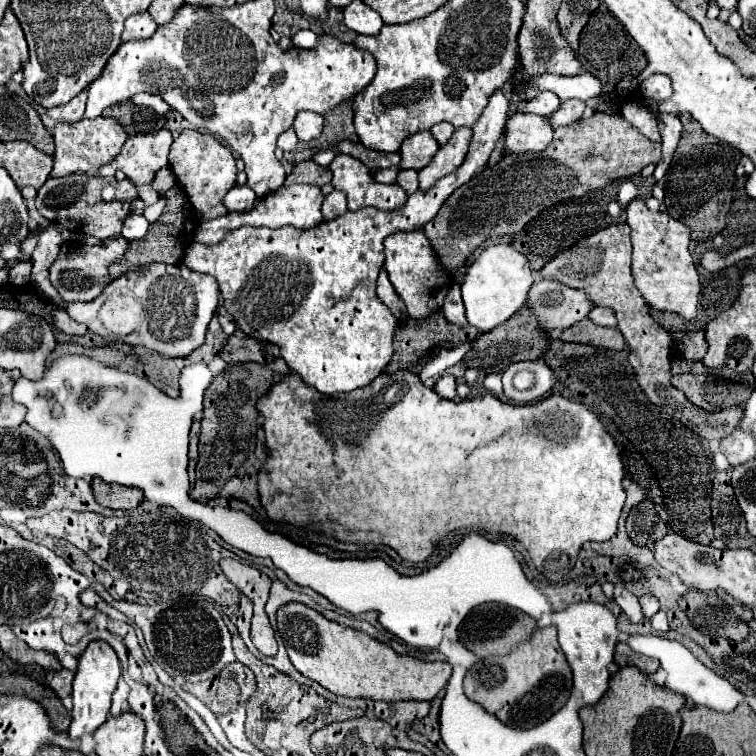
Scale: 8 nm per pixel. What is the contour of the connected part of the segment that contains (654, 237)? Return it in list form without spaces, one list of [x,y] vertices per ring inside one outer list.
[[[640,198],[628,204],[626,214],[626,224],[632,228],[632,274],[636,288],[642,292],[648,306],[656,310],[676,312],[688,322],[694,320],[700,296],[700,282],[692,254],[688,250],[690,228],[674,220],[668,212],[650,212]]]

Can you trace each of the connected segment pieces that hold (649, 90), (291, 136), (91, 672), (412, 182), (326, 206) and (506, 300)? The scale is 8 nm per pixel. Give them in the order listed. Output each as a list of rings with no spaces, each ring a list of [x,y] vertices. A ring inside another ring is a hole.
[[[654,74],[654,76],[646,78],[640,84],[640,90],[642,90],[642,94],[646,98],[652,98],[656,102],[662,102],[662,100],[666,100],[666,98],[672,96],[672,82],[664,74]]]
[[[288,128],[288,130],[286,130],[284,134],[280,134],[280,138],[278,138],[278,146],[280,146],[282,150],[294,150],[296,144],[298,144],[298,136],[296,136],[294,128]]]
[[[94,640],[88,644],[88,648],[78,658],[78,670],[74,676],[74,708],[72,708],[72,722],[68,728],[68,734],[72,740],[80,738],[82,734],[94,734],[110,714],[110,702],[112,694],[116,690],[116,682],[120,678],[120,660],[110,644],[102,640]]]
[[[400,170],[396,184],[402,186],[408,194],[416,192],[418,190],[418,172],[414,172],[414,170]]]
[[[334,190],[332,194],[326,196],[324,204],[322,204],[322,214],[324,214],[324,220],[332,220],[332,218],[338,218],[346,212],[346,194],[344,192],[338,192]]]
[[[496,244],[486,248],[480,258],[468,268],[462,282],[462,298],[468,324],[482,334],[494,330],[498,324],[504,324],[526,304],[532,284],[532,268],[524,254],[520,254],[508,244]]]

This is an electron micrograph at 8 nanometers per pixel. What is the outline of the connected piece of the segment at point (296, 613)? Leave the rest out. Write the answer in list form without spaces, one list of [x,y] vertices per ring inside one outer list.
[[[286,604],[278,610],[278,632],[292,664],[310,680],[346,698],[370,700],[432,700],[450,680],[448,662],[424,662],[402,656],[372,636],[336,624],[304,604]]]

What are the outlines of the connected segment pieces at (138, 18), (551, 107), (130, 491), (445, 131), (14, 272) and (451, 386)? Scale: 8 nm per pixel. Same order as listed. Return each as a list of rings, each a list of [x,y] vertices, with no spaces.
[[[148,12],[134,14],[126,20],[126,28],[122,32],[122,40],[136,40],[136,38],[150,38],[156,32],[158,24],[154,24],[152,16]]]
[[[540,92],[534,100],[530,100],[524,106],[524,114],[540,114],[540,116],[548,116],[552,112],[556,112],[560,108],[560,100],[556,94],[552,92]]]
[[[102,478],[92,480],[92,490],[94,490],[94,498],[98,504],[102,504],[106,508],[114,508],[114,510],[136,508],[144,498],[144,492],[140,488],[108,484]]]
[[[442,122],[442,124],[436,124],[430,132],[432,132],[432,136],[438,140],[438,144],[446,144],[448,138],[450,138],[450,134],[454,132],[454,126]]]
[[[16,262],[10,266],[10,272],[8,272],[8,282],[14,284],[14,286],[24,286],[30,282],[30,262]]]
[[[444,374],[436,380],[434,390],[442,396],[442,398],[456,398],[456,378],[450,374]]]

